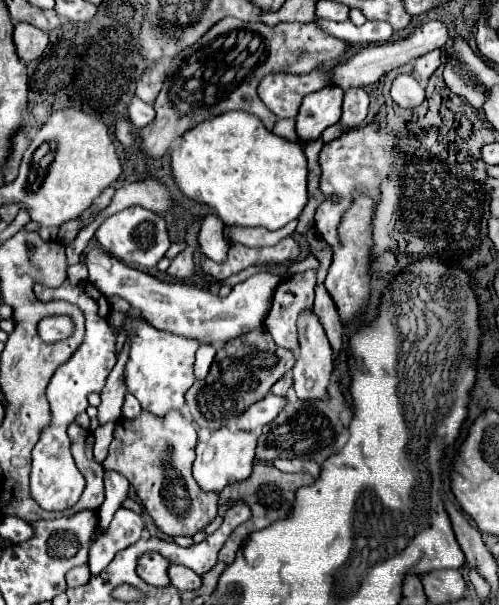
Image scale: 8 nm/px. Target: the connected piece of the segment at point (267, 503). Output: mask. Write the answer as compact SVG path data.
M256 464L254 466L254 472L248 480L244 482L238 482L238 484L232 484L230 488L224 488L220 492L220 496L232 496L232 498L240 498L244 502L250 504L252 508L252 518L244 524L240 524L236 528L236 532L232 532L232 536L226 540L226 544L222 546L220 550L220 556L218 560L224 562L224 564L232 564L234 558L236 558L236 552L238 548L246 542L246 538L256 532L256 530L262 530L262 528L268 528L272 522L276 520L284 520L288 518L288 514L292 512L294 508L294 500L296 500L296 490L300 486L308 486L308 484L314 484L314 478L310 474L284 474L280 472L276 466L266 466L266 464Z

